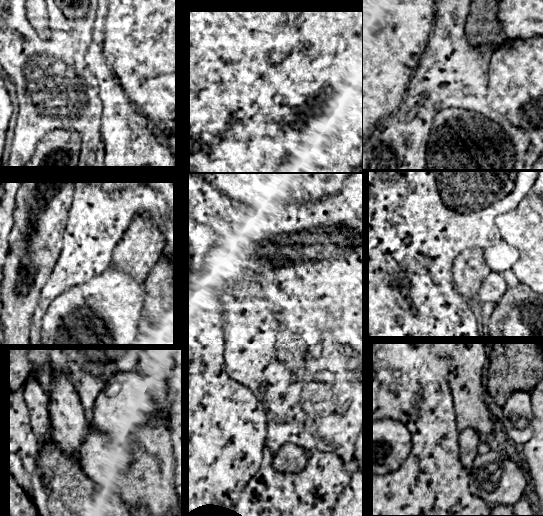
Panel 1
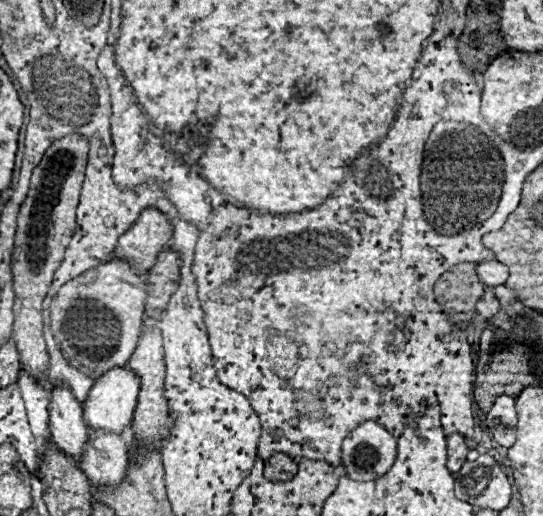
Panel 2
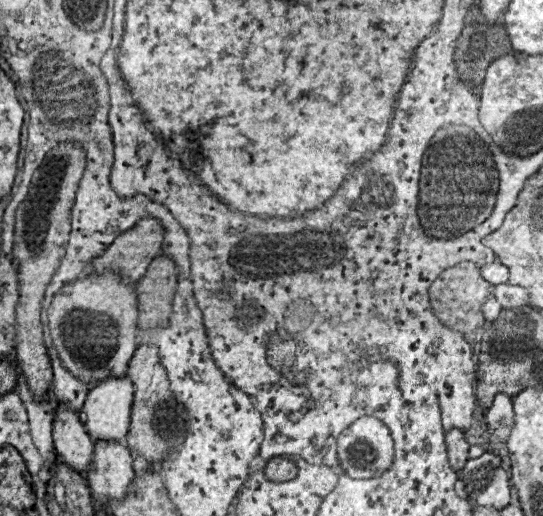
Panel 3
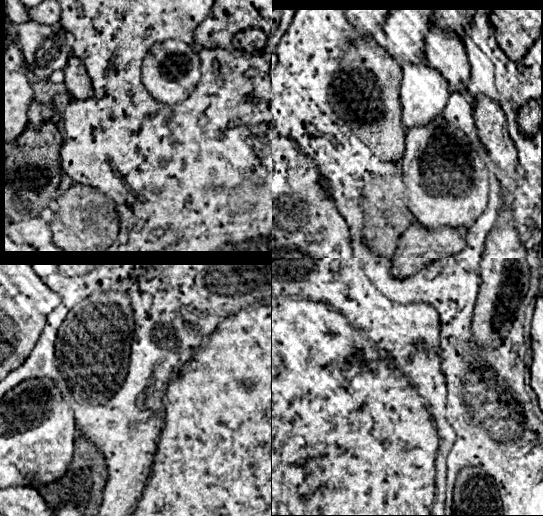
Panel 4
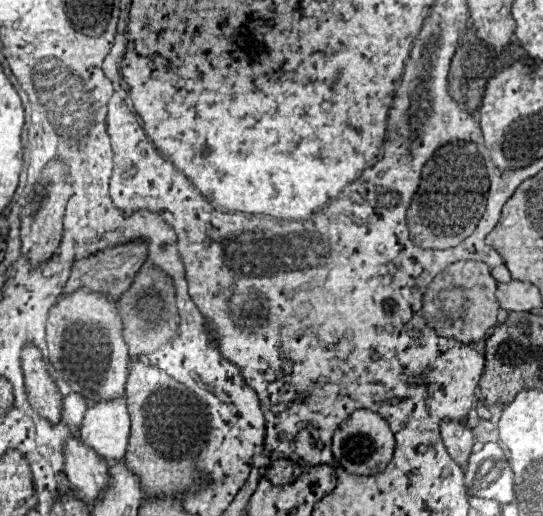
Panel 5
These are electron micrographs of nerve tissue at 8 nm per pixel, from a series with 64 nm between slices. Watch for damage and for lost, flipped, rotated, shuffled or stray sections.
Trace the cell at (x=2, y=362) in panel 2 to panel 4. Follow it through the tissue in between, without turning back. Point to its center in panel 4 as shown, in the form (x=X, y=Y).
(x=530, y=114)

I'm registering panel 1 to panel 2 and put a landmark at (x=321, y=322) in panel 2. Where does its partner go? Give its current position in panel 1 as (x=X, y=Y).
(x=332, y=317)

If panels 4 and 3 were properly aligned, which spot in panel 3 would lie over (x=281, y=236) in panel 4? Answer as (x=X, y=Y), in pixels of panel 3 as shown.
(x=257, y=288)

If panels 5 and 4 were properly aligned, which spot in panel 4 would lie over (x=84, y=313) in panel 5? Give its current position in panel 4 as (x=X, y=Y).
(x=452, y=198)

